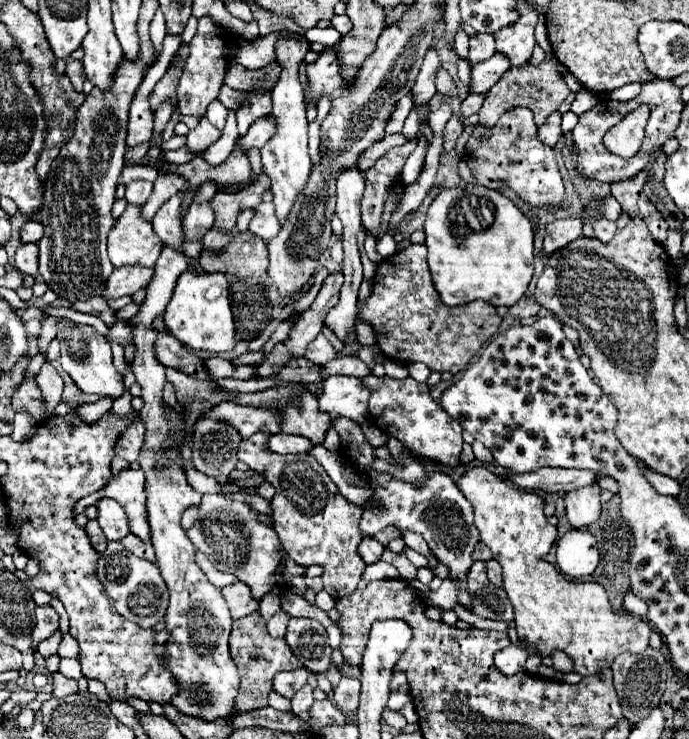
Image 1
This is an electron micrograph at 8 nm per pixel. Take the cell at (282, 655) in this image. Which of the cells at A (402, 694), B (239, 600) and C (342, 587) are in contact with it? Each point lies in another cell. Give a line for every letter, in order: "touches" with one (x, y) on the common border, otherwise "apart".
A: apart
B: touches (245, 616)
C: apart

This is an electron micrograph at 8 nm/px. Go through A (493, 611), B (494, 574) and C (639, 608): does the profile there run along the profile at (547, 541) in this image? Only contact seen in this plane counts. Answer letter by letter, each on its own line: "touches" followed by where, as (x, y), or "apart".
A: touches (509, 600)
B: touches (501, 569)
C: touches (632, 614)

